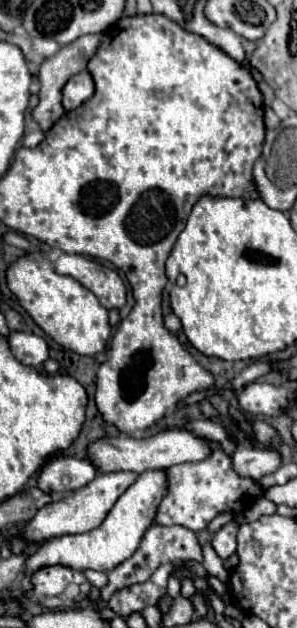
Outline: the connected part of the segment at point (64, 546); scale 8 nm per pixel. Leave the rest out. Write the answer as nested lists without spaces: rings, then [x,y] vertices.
[[[146,470],[144,474],[138,476],[138,480],[118,498],[118,502],[114,504],[114,508],[108,512],[106,520],[84,534],[74,534],[72,538],[52,538],[48,542],[44,542],[28,560],[26,560],[26,568],[24,568],[24,578],[22,578],[22,590],[30,592],[32,590],[32,582],[30,576],[44,568],[44,566],[68,566],[72,570],[100,570],[100,572],[108,572],[112,568],[116,568],[118,564],[122,564],[126,558],[130,558],[138,544],[140,538],[144,536],[144,532],[154,524],[154,516],[158,512],[158,506],[164,498],[164,494],[168,492],[168,480],[166,480],[166,472],[164,470]]]

